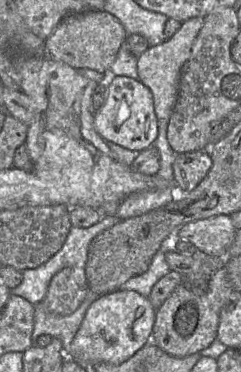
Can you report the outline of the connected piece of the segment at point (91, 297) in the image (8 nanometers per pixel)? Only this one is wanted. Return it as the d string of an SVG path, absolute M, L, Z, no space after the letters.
M89 289L80 307L68 316L60 316L47 312L41 307L41 302L38 305L34 305L34 326L31 336L34 344L40 335L47 334L52 338L60 339L63 345L63 351L69 352L71 343L75 338L88 308L99 297L98 294Z

